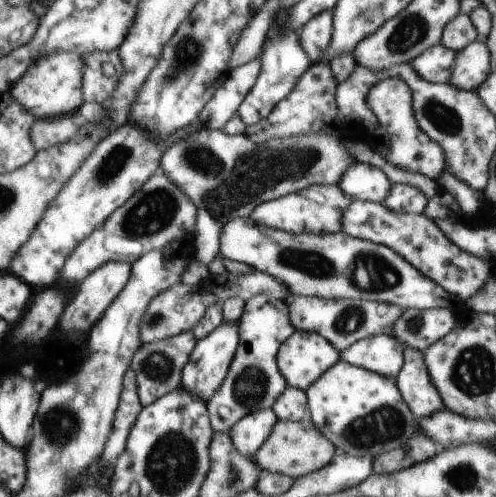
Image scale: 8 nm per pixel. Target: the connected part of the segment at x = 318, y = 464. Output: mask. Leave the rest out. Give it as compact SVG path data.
M309 418L300 422L278 419L272 432L264 444L256 450L252 459L261 469L280 473L295 480L326 466L332 460L335 449L334 444L312 424Z

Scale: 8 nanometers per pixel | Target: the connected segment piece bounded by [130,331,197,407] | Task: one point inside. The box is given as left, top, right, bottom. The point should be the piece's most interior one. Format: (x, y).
(158, 365)

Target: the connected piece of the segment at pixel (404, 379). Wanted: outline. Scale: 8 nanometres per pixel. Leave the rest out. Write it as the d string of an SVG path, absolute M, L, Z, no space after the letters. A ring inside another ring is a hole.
M404 347L404 364L395 383L412 412L412 418L422 420L438 410L446 409L428 374L423 352L420 350Z

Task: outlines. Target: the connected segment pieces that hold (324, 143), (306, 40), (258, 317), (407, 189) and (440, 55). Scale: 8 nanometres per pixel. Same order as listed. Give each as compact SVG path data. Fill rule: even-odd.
M204 128L190 132L186 138L170 146L162 157L160 171L168 174L168 178L176 182L178 188L184 190L184 194L198 208L197 227L193 232L195 260L208 266L218 254L221 254L219 240L224 224L234 218L249 217L259 204L298 192L312 185L338 185L344 170L348 170L348 166L356 161L346 150L346 144L352 140L353 138L349 139L348 136L341 135L336 128L328 133L319 131L307 136L273 137L265 143L256 144L246 134L230 136L220 129Z
M334 10L321 12L299 31L300 46L308 54L312 63L320 60L328 50L334 26L333 18Z
M257 294L245 301L238 326L240 342L227 377L207 402L208 416L214 432L229 433L244 416L264 408L273 408L276 398L288 385L276 362L280 346L295 332L286 303L267 294Z
M393 183L388 196L382 204L392 212L422 214L427 205L427 198L422 190L408 183Z
M437 44L424 50L410 63L410 66L413 66L416 74L420 78L424 78L426 82L448 83L456 53L441 44Z

